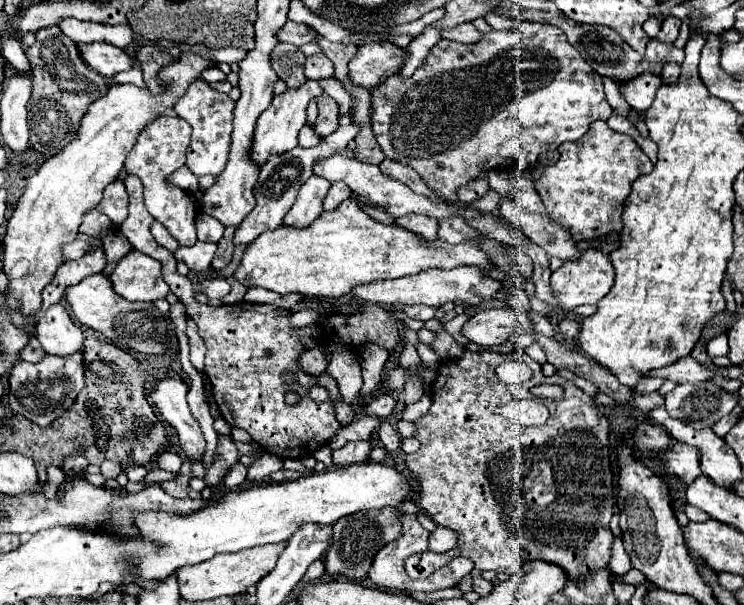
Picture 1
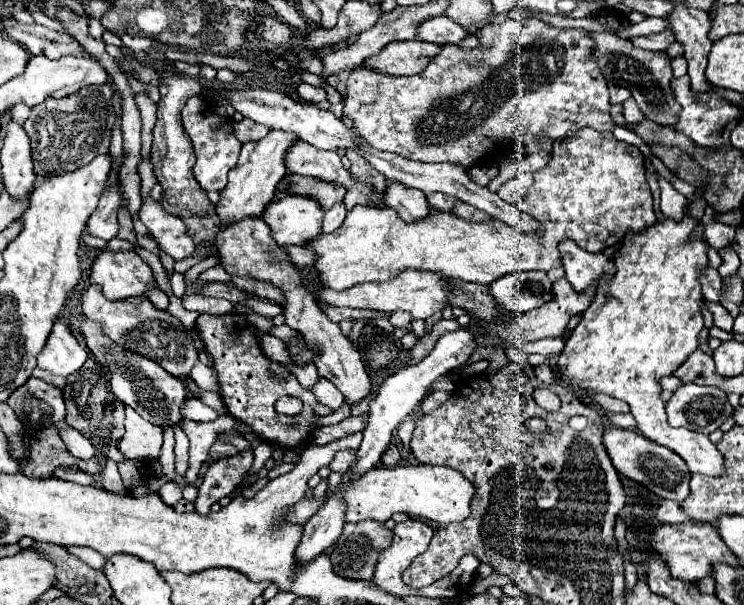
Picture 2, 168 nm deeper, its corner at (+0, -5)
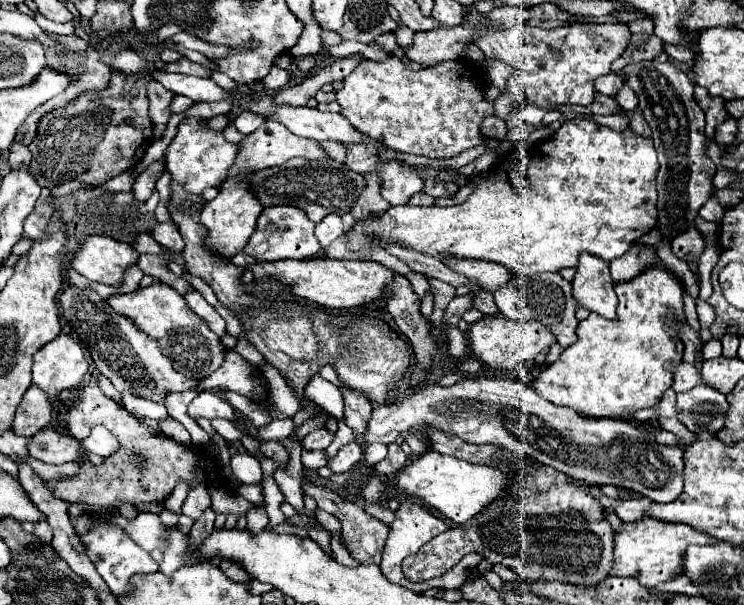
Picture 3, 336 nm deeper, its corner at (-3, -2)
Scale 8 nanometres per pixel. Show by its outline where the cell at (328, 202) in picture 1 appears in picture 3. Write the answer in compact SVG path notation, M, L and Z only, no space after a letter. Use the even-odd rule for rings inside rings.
M329 213L315 227L315 237L319 239L321 247L327 247L329 243L333 243L339 235L343 235L343 221L341 221L341 215L337 215L337 213Z

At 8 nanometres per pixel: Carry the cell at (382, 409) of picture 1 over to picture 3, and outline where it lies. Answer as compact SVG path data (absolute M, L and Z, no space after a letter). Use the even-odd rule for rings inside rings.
M321 427L307 433L307 437L303 439L303 449L327 449L331 441L333 441L333 433L327 427Z

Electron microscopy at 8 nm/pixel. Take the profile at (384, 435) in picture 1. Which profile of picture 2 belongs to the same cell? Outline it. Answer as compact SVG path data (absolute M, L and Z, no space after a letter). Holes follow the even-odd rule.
M392 444L392 446L384 452L384 456L382 456L382 466L396 466L400 460L402 460L402 456L400 456L398 448Z

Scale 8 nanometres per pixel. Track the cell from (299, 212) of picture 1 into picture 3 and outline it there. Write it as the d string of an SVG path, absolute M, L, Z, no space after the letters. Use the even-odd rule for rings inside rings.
M273 205L265 207L257 229L253 231L249 243L245 245L243 253L255 257L257 261L279 261L279 259L311 259L319 253L321 245L315 237L315 223L303 213L303 209L297 209L295 205Z

